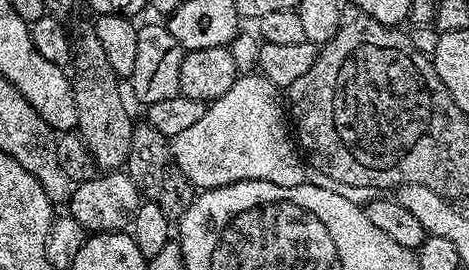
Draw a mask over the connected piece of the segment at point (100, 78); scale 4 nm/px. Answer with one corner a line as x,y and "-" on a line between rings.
92,25
79,27
75,38
75,57
71,63
73,99
77,105
75,130
91,152
98,171
117,172
124,167
131,152
131,132
135,119
129,115
129,110
121,99
121,90
117,87
118,76
111,68
107,52
103,52
103,46
99,44
99,38
95,36

